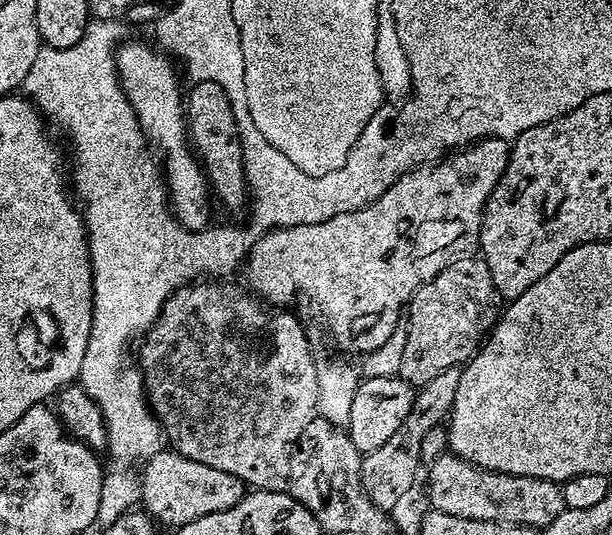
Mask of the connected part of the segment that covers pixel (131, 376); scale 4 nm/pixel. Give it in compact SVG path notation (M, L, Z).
M102 18L92 20L88 23L88 30L82 36L82 40L78 40L78 44L74 44L70 48L62 48L41 45L38 56L34 60L34 68L30 68L30 72L26 76L22 90L31 101L35 102L40 113L45 119L57 122L62 129L68 133L68 138L72 141L72 158L76 161L76 190L80 193L80 198L84 201L82 205L82 214L86 219L86 229L88 232L88 253L92 256L92 332L90 340L86 346L86 356L83 358L82 368L78 379L79 385L84 387L90 397L99 404L100 411L103 412L104 425L106 427L106 446L112 452L112 458L116 461L116 467L111 467L110 473L104 481L102 488L102 500L100 501L99 518L112 518L112 514L116 514L116 510L123 510L125 514L129 513L124 506L130 509L132 507L132 498L142 498L142 482L136 479L136 461L139 458L149 460L166 446L166 434L162 429L160 419L154 413L147 397L146 387L144 385L144 375L137 363L134 361L134 343L143 339L144 335L152 329L152 325L156 323L156 318L160 314L160 310L168 303L168 297L181 290L182 287L189 285L188 283L188 228L180 222L180 219L174 213L173 207L170 205L170 194L166 189L165 179L156 170L140 171L139 154L144 150L144 138L146 142L146 134L142 129L140 119L137 115L134 103L128 97L124 102L124 142L114 142L114 126L112 122L120 122L120 106L122 106L122 95L125 94L124 87L121 85L120 75L117 73L117 55L118 47L125 41L123 21L114 18Z

